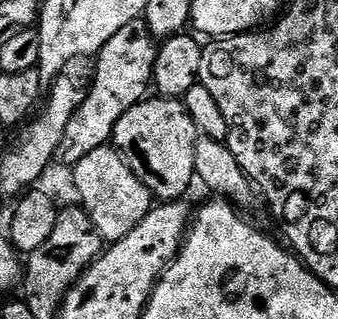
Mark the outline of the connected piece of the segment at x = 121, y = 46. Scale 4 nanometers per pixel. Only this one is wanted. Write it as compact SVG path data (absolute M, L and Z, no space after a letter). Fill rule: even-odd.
M142 18L132 20L132 24L124 24L124 28L120 28L120 32L116 32L108 44L104 44L104 48L96 55L98 67L92 70L88 96L64 128L64 138L60 140L56 155L59 163L74 167L77 162L84 160L84 156L88 156L88 152L96 152L96 148L107 145L113 139L120 116L147 97L146 86L148 90L157 55L156 39Z

